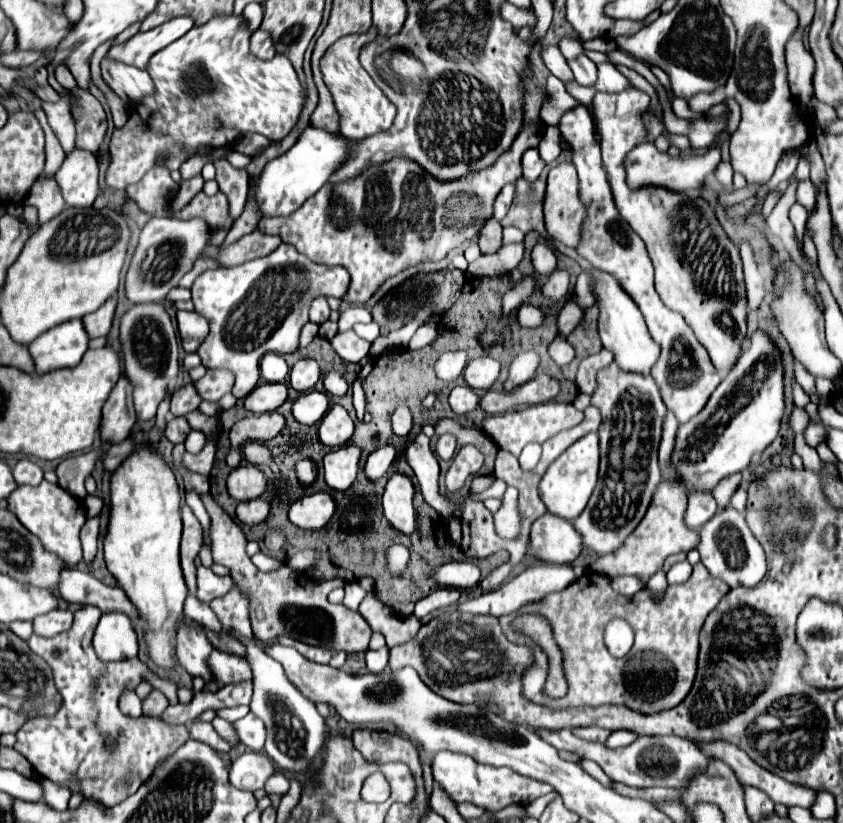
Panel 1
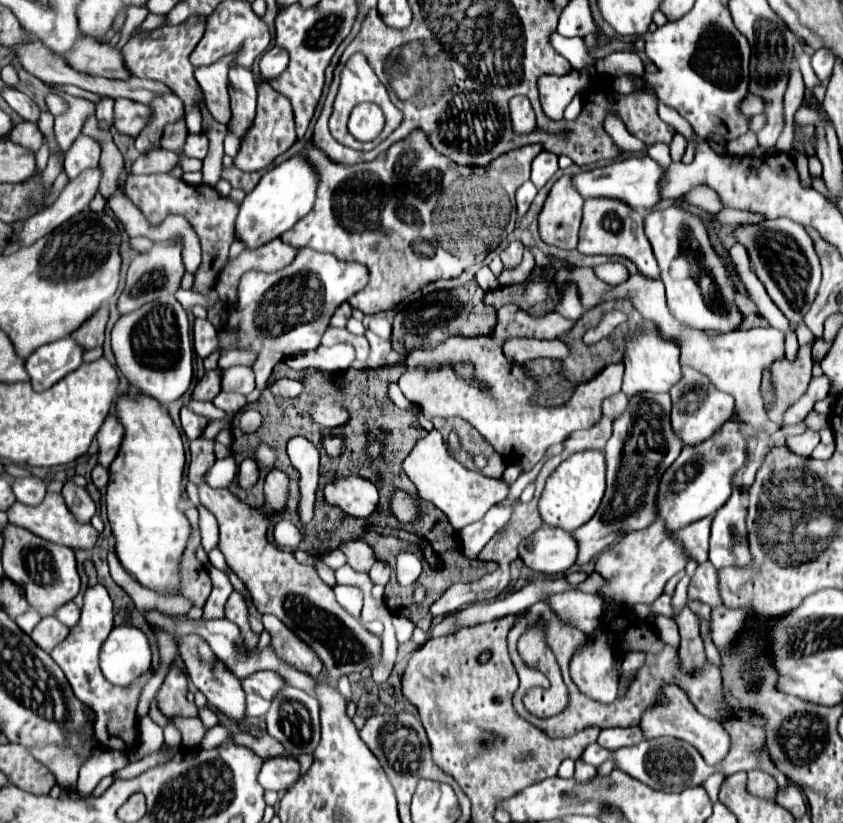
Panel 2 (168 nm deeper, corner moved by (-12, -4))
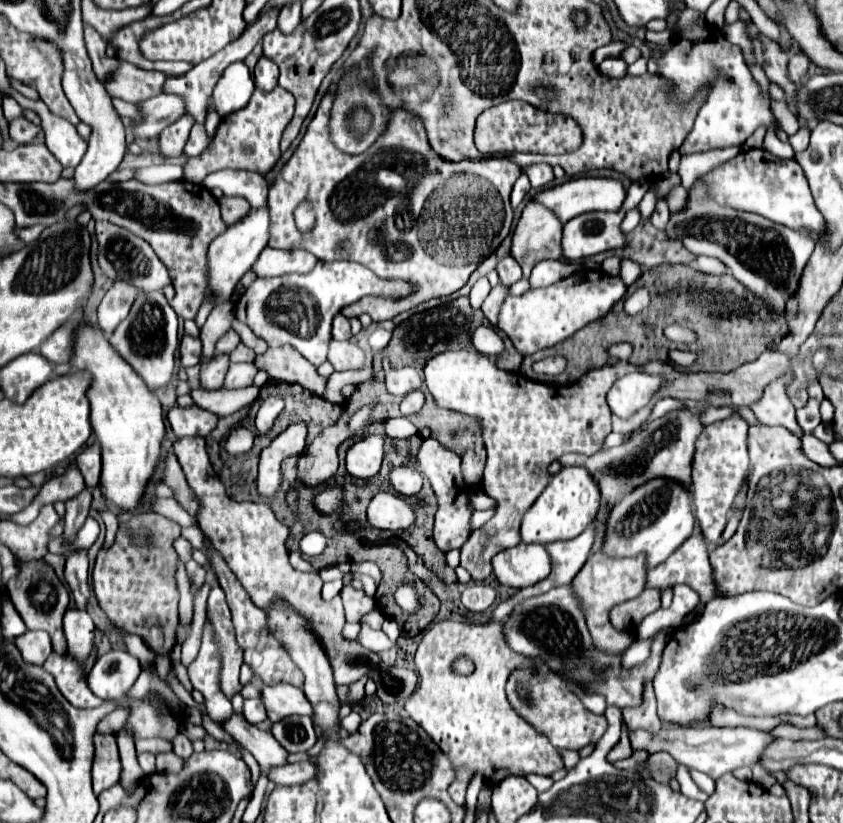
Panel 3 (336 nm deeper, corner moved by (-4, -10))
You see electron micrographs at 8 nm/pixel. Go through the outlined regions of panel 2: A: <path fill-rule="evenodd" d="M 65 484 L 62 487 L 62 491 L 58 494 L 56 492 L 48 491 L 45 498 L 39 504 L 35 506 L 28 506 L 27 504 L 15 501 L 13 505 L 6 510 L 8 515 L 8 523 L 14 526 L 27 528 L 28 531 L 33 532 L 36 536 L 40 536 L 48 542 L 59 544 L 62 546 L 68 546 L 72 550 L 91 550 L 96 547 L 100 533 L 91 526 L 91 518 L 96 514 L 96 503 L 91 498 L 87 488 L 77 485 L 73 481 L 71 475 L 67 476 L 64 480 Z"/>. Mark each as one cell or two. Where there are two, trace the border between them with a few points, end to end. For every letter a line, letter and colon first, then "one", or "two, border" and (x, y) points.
A: two, border (60, 493), (66, 507), (80, 521), (89, 523)

